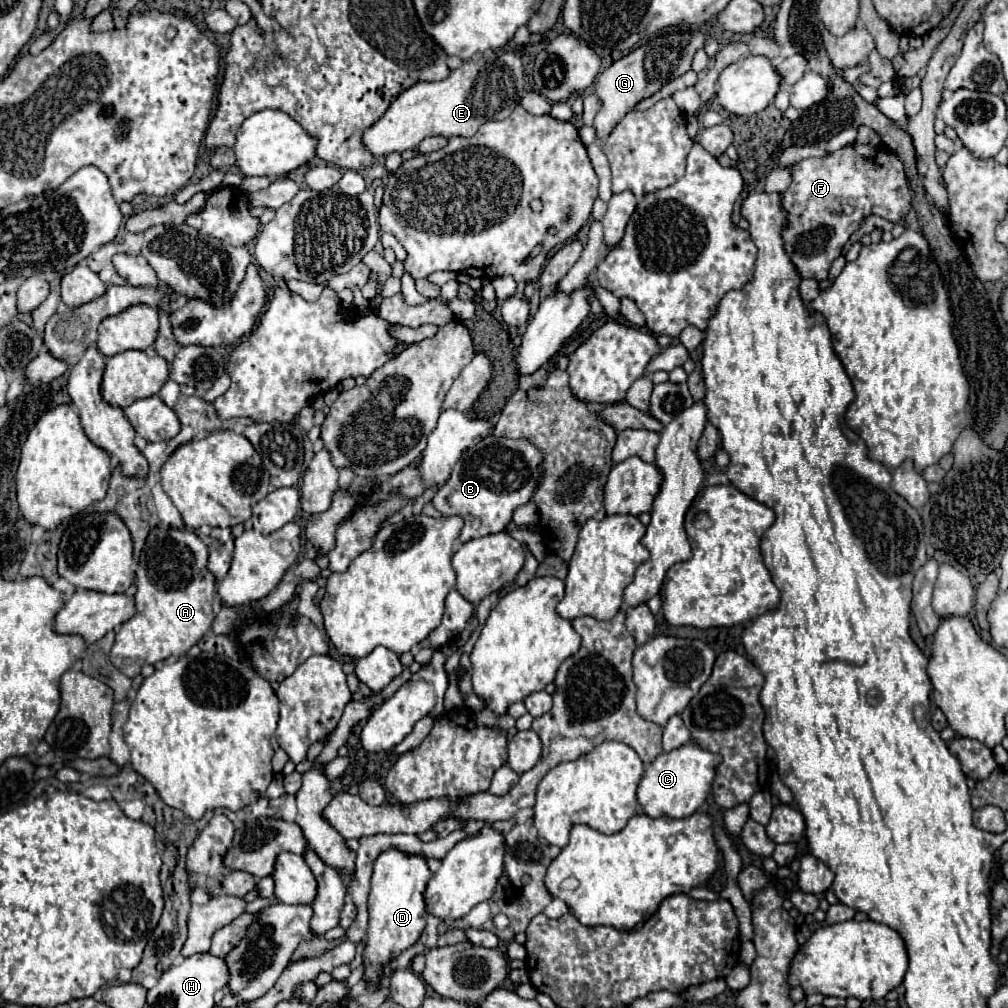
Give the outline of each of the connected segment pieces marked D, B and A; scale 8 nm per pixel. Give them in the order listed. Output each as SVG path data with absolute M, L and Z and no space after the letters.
M391 848L375 860L369 892L369 930L363 952L363 980L369 984L371 992L381 988L383 968L421 938L427 920L423 892L429 878L431 872L421 856L407 856L401 850Z
M487 436L461 456L449 480L435 494L433 506L443 516L463 518L465 526L459 536L461 542L503 532L511 522L513 510L531 500L537 482L543 476L539 462L541 452L527 440L507 440Z
M155 526L139 558L135 586L137 612L121 626L109 654L113 666L129 678L141 672L141 666L131 666L131 660L155 664L169 656L183 656L211 628L215 576L207 570L207 546L195 532Z

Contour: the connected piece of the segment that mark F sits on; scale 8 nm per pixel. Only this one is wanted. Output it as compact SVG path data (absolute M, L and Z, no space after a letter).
M849 144L825 158L797 162L793 166L793 182L781 194L781 200L787 210L787 230L783 230L787 254L801 272L801 278L821 282L829 278L831 262L869 214L895 222L909 212L911 190L903 164L893 152Z

